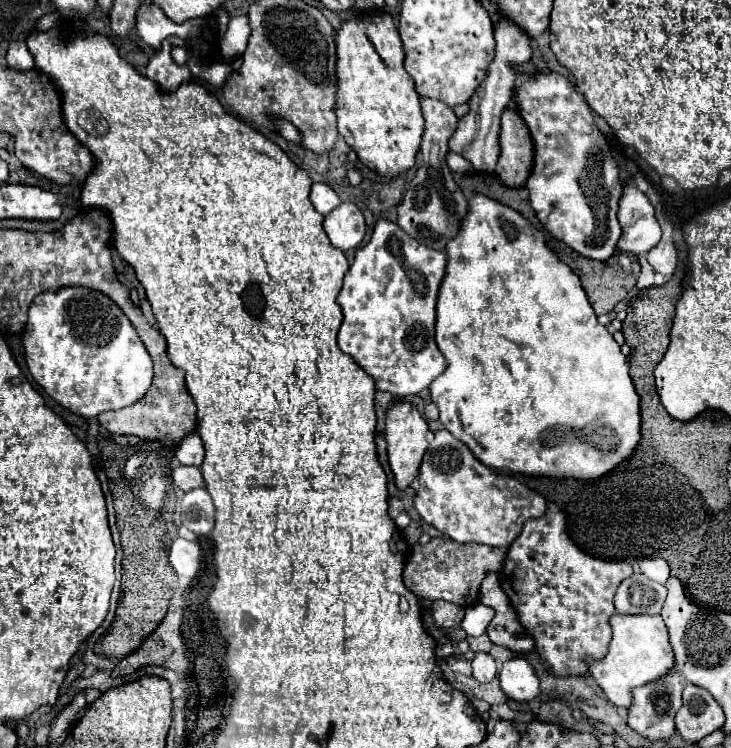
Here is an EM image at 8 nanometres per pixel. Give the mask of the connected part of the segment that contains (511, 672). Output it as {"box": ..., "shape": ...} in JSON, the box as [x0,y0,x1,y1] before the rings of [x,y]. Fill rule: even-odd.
{"box":[500,657,540,701],"shape":[[[514,657],[500,671],[500,687],[514,701],[532,701],[540,693],[540,681],[528,661]]]}

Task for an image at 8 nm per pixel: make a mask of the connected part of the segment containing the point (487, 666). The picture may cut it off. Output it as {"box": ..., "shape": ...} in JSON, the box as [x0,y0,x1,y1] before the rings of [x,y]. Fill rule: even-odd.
{"box":[472,653,496,683],"shape":[[[476,653],[472,659],[472,675],[480,683],[490,683],[496,677],[496,663],[490,653]]]}

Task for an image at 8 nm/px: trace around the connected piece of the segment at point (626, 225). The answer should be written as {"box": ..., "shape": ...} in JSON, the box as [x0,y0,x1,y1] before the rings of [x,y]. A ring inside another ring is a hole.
{"box":[618,183,660,255],"shape":[[[634,183],[624,185],[618,219],[622,225],[618,249],[622,253],[644,255],[660,241],[660,225],[654,217],[654,207]]]}

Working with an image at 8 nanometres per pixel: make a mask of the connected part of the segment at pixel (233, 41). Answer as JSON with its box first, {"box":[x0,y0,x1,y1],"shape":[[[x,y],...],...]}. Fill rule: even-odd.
{"box":[220,17,250,61],"shape":[[[232,17],[228,23],[228,31],[224,33],[220,41],[220,53],[226,61],[232,61],[240,57],[246,49],[248,37],[250,37],[250,23],[246,17]]]}

